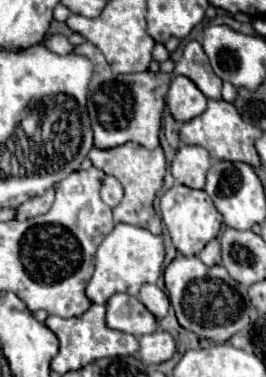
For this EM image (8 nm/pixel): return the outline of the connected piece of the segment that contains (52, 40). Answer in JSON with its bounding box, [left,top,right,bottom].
[43,34,73,54]

